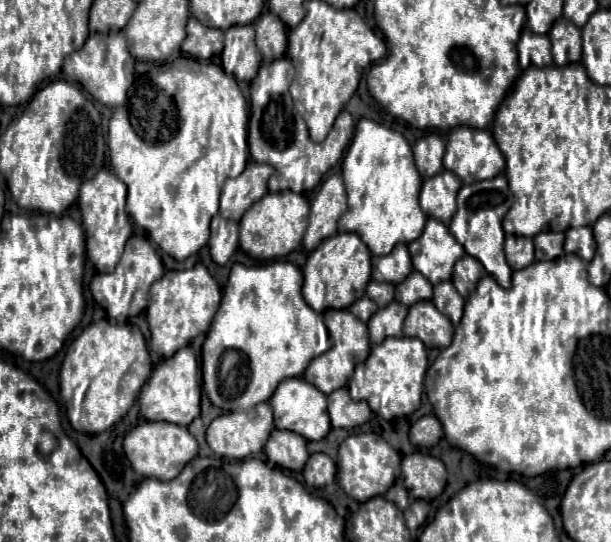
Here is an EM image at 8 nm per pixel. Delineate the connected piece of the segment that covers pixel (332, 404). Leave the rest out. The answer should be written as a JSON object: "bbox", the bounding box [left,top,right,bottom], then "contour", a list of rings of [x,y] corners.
{"bbox":[328,388,370,428],"contour":[[[340,388],[328,394],[328,414],[334,428],[354,428],[370,418],[370,408],[366,402],[354,402],[348,388]]]}

